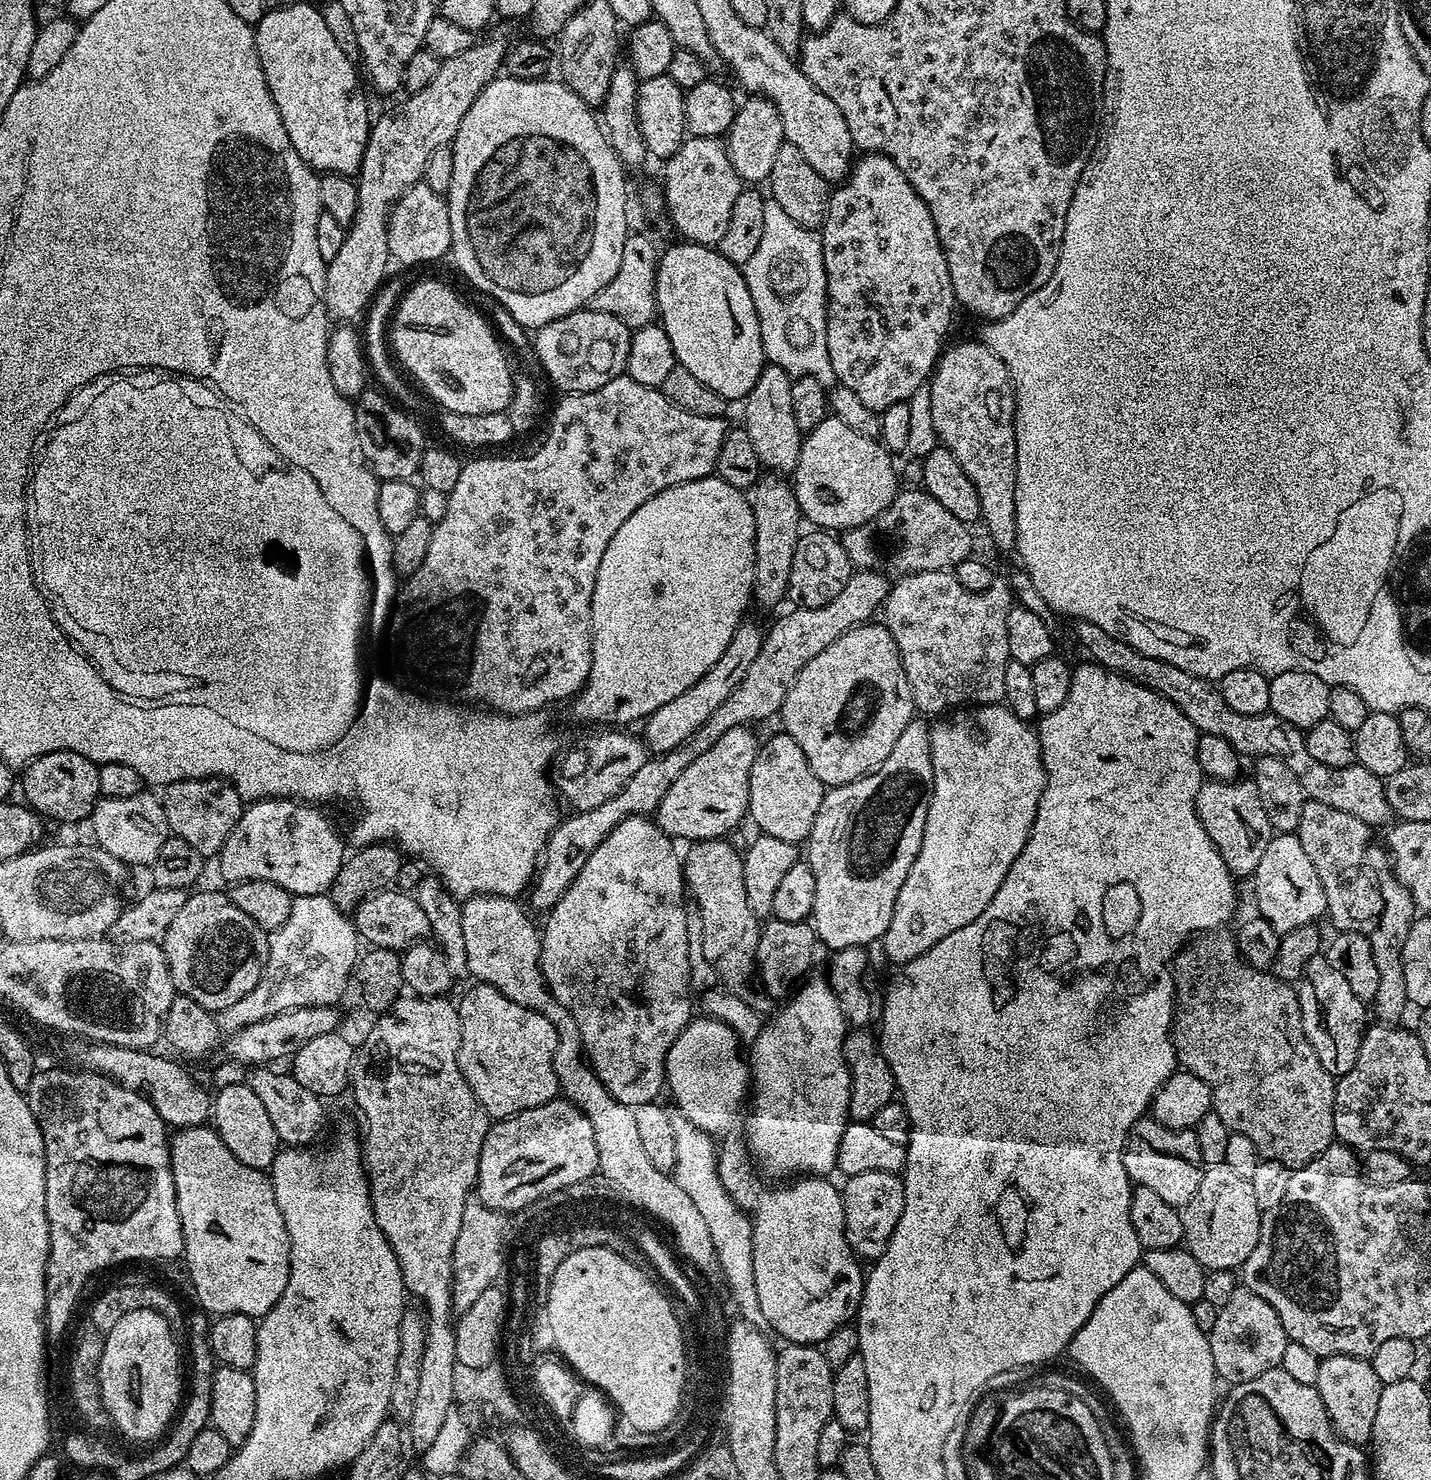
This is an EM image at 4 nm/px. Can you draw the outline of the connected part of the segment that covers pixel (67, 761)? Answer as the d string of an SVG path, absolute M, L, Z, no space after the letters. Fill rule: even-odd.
M58 750L31 760L21 776L24 777L21 780L19 777L18 788L24 791L23 799L27 807L41 817L49 816L64 824L87 821L96 808L97 800L101 799L98 790L98 765L90 758L82 758L82 754L74 754L70 750Z

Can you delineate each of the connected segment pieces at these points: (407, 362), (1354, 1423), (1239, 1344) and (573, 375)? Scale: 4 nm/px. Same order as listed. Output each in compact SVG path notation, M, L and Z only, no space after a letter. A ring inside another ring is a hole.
M436 280L413 283L401 297L390 323L390 347L399 367L419 385L425 396L437 405L440 403L445 412L494 414L505 411L511 402L512 378L503 354L505 345L496 341L491 326L470 305L463 304L446 285Z
M1350 1354L1323 1357L1318 1366L1316 1389L1326 1406L1333 1430L1352 1444L1367 1445L1371 1441L1374 1418L1378 1414L1378 1398L1382 1398L1384 1389L1378 1374L1374 1374L1371 1359Z
M1238 1290L1224 1308L1219 1309L1214 1322L1214 1330L1208 1337L1210 1350L1214 1354L1216 1375L1221 1381L1228 1380L1229 1385L1250 1382L1258 1378L1258 1374L1266 1374L1266 1370L1277 1367L1282 1358L1282 1350L1286 1350L1289 1338L1284 1333L1278 1314L1258 1294L1247 1290Z
M595 310L571 312L535 333L536 356L561 393L598 390L616 376L625 375L632 333L633 329L614 318L614 314Z

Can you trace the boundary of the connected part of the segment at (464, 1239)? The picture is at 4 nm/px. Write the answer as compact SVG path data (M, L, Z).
M469 1198L462 1206L462 1226L458 1226L458 1239L454 1241L452 1259L452 1306L457 1313L470 1310L482 1290L493 1287L506 1266L506 1259L500 1254L504 1237L505 1213L495 1212L479 1198Z

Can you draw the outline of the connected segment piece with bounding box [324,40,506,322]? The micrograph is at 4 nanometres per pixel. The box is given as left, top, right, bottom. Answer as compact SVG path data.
M484 40L473 42L462 54L454 54L454 58L441 61L437 74L429 85L422 90L407 95L404 102L384 113L377 121L373 121L368 131L366 150L363 151L360 169L356 175L358 206L352 223L347 227L342 247L333 260L327 261L326 290L324 291L324 307L329 317L336 322L352 322L355 316L365 311L372 303L373 297L385 283L384 271L390 265L387 218L391 207L405 190L423 179L426 160L436 149L447 147L458 134L458 126L462 126L462 118L466 118L466 110L474 106L474 98L482 94L482 90L501 75L506 51L506 44L500 40Z

